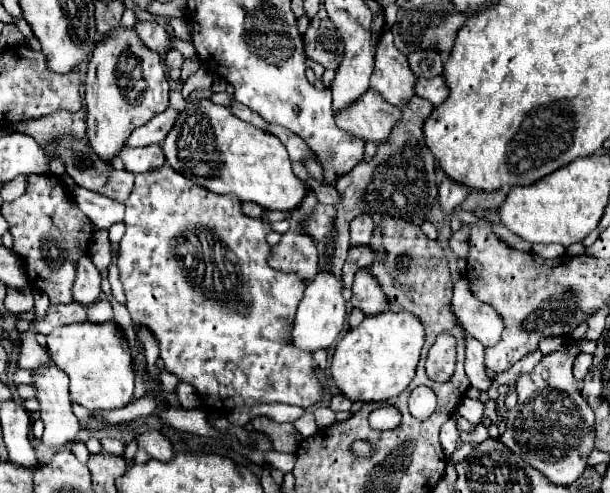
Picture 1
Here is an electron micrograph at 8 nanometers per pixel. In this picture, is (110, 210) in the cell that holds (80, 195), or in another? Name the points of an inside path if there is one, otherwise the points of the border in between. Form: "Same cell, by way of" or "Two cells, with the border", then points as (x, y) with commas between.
Same cell, by way of (109, 205)

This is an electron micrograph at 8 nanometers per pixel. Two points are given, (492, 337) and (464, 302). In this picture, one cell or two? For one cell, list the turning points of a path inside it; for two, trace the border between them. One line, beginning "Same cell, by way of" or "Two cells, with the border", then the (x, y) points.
Same cell, by way of (476, 321)

